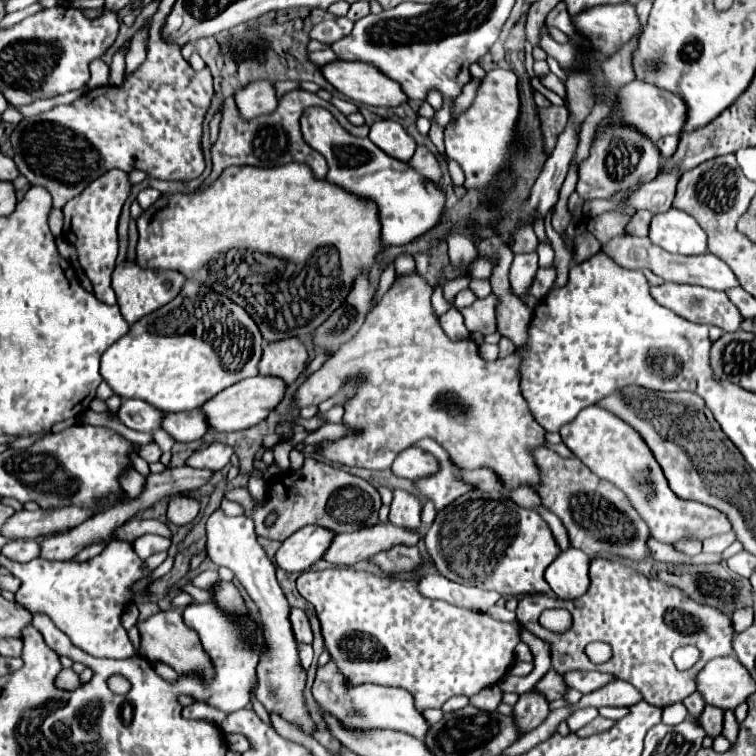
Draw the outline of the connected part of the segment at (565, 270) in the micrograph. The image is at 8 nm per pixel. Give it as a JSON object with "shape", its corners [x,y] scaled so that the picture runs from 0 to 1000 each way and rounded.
{"shape":[[[728,276],[721,288],[721,307],[729,320],[729,325],[734,333],[734,341],[731,351],[737,357],[737,368],[730,382],[741,381],[747,378],[751,372],[753,354],[755,354],[758,348],[758,337],[753,333],[742,316],[741,311],[731,304],[729,298],[729,288],[733,276]]]}

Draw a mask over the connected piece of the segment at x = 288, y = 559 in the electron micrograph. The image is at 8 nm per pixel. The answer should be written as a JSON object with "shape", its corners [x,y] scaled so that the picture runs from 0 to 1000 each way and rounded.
{"shape":[[[403,696],[372,720],[364,733],[364,743],[377,757],[403,757],[411,746],[425,741],[440,709],[443,704],[425,696]]]}

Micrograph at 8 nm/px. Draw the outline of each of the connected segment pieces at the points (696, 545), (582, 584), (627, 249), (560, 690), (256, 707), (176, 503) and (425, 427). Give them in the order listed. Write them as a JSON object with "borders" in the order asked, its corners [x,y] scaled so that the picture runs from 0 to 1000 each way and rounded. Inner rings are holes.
{"borders":[[[[901,714],[901,717],[896,717],[893,720],[893,725],[896,728],[901,728],[901,730],[906,730],[906,733],[911,733],[911,735],[919,735],[919,733],[925,733],[927,730],[927,717],[919,717],[919,714]]],[[[753,725],[731,741],[721,754],[724,772],[742,791],[766,791],[779,778],[779,735],[763,725]]],[[[821,310],[811,317],[806,317],[798,331],[821,352],[827,354],[858,354],[864,362],[874,365],[880,373],[896,373],[896,376],[922,376],[922,378],[933,378],[933,381],[943,381],[943,384],[959,384],[967,378],[975,378],[975,368],[967,360],[967,354],[948,341],[940,333],[933,333],[927,339],[901,339],[901,336],[885,336],[877,328],[866,325],[858,320],[858,315],[843,315],[843,312],[832,312],[832,310]]],[[[726,886],[713,902],[710,902],[710,907],[708,907],[713,915],[718,915],[724,923],[726,923],[726,929],[731,929],[731,926],[737,926],[737,923],[745,923],[747,918],[750,918],[750,913],[753,913],[753,907],[747,907],[747,897],[739,892],[739,889],[734,889],[734,886]]],[[[340,902],[337,905],[336,911],[333,913],[333,917],[332,917],[333,937],[348,955],[351,955],[354,959],[358,959],[357,944],[351,939],[348,933],[337,923],[339,910],[340,910]]],[[[231,656],[224,661],[221,669],[221,685],[224,690],[239,696],[239,693],[250,693],[261,685],[263,680],[263,667],[247,656]]],[[[552,360],[525,368],[512,389],[499,399],[493,413],[488,413],[472,447],[451,458],[440,474],[435,474],[393,513],[388,534],[398,542],[403,537],[422,537],[425,532],[435,529],[440,521],[446,521],[446,516],[451,516],[451,511],[456,511],[459,503],[467,505],[467,500],[472,500],[475,505],[472,521],[456,534],[454,550],[454,561],[464,566],[464,574],[446,582],[422,585],[419,601],[451,616],[512,622],[533,593],[560,579],[573,579],[589,590],[602,614],[618,622],[647,619],[663,632],[663,640],[671,648],[713,643],[716,627],[708,614],[705,595],[721,590],[724,569],[705,553],[694,526],[689,524],[687,471],[679,468],[665,476],[642,479],[634,471],[626,450],[597,452],[581,431],[581,418],[570,405],[570,389],[573,378]]]]}

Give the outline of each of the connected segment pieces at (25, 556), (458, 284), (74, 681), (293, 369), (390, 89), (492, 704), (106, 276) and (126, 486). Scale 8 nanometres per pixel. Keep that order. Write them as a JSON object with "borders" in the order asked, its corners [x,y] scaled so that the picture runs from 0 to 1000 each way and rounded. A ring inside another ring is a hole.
{"borders":[[[[17,714],[4,722],[1,733],[20,743],[38,743],[52,735],[52,717],[49,714]]],[[[606,368],[594,370],[591,376],[586,378],[586,386],[589,386],[589,394],[591,397],[599,397],[603,389],[620,378],[620,370],[616,368]]],[[[83,884],[77,892],[73,905],[83,913],[99,913],[99,910],[104,910],[107,899],[104,899],[104,892],[99,892],[94,884]]],[[[372,450],[351,455],[348,474],[343,479],[345,497],[366,497],[377,508],[385,508],[403,487],[406,479],[406,460],[393,450]]],[[[446,79],[427,87],[430,103],[456,127],[488,140],[530,140],[538,135],[530,114],[509,103],[504,93],[485,82]]],[[[647,907],[634,918],[628,918],[623,929],[639,939],[657,939],[657,934],[663,931],[663,923],[665,923],[665,913],[660,907]]],[[[147,225],[134,235],[123,238],[102,262],[94,262],[81,278],[86,286],[83,315],[102,328],[104,349],[123,373],[123,386],[131,399],[152,402],[152,386],[147,381],[147,362],[155,341],[155,291],[160,275],[173,254],[173,243],[163,225]]],[[[171,622],[165,630],[160,630],[157,639],[163,648],[165,648],[168,657],[177,660],[188,651],[192,642],[192,632],[180,622]]]]}

